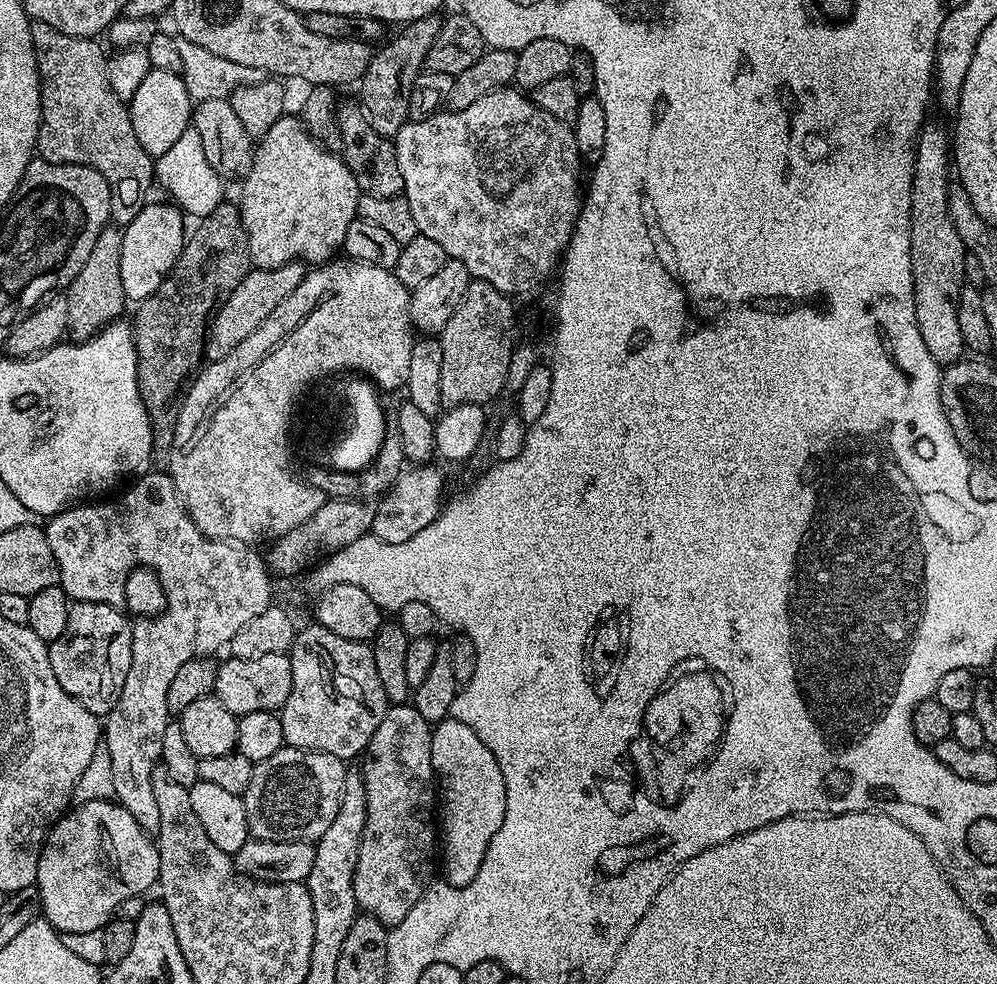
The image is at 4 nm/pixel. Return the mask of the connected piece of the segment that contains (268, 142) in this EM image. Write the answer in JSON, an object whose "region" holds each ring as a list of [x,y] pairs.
{"region":[[[291,114],[280,116],[278,122],[274,122],[274,126],[270,126],[270,130],[266,130],[266,134],[259,137],[258,143],[255,145],[252,153],[252,165],[248,173],[244,175],[242,181],[242,187],[244,187],[244,189],[240,192],[240,200],[238,199],[240,221],[246,230],[250,258],[255,267],[277,268],[278,266],[289,264],[295,260],[299,260],[308,266],[319,266],[325,262],[331,261],[333,257],[343,249],[346,230],[350,227],[350,222],[357,219],[356,207],[360,201],[362,189],[358,186],[356,175],[348,169],[347,163],[345,163],[339,155],[337,155],[338,157],[336,157],[336,155],[337,153],[335,151],[325,148],[316,137],[308,133],[308,129],[305,128],[303,120],[296,114],[292,114],[292,116]]]}

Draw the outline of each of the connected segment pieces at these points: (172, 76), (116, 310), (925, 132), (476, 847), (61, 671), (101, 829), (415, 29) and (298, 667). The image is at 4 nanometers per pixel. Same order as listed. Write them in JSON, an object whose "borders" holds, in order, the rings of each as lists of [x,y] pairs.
{"borders":[[[[153,68],[150,74],[146,74],[146,78],[142,78],[138,91],[128,104],[134,135],[142,145],[142,150],[146,150],[146,154],[153,158],[166,154],[166,150],[170,150],[170,146],[174,146],[174,142],[178,142],[178,138],[182,138],[182,134],[191,125],[193,107],[194,102],[180,73]]],[[[105,226],[94,238],[94,247],[86,262],[82,262],[82,270],[72,280],[66,289],[68,297],[68,331],[73,341],[88,342],[91,336],[96,336],[100,328],[112,324],[124,312],[126,299],[122,288],[121,261],[123,231],[116,226]]],[[[925,123],[916,138],[916,157],[912,163],[912,189],[910,190],[910,262],[914,278],[914,314],[918,318],[918,334],[922,334],[922,342],[926,342],[926,350],[930,350],[930,358],[941,366],[956,364],[965,355],[962,342],[962,330],[958,327],[958,298],[961,288],[965,287],[964,260],[966,253],[962,238],[958,238],[958,230],[954,230],[954,222],[950,222],[950,206],[946,206],[948,197],[948,168],[950,172],[950,132],[940,124]]],[[[449,718],[441,720],[432,730],[432,770],[438,781],[438,824],[442,831],[438,840],[442,845],[443,883],[461,888],[474,882],[474,874],[482,866],[482,858],[486,858],[486,850],[490,846],[490,838],[498,834],[498,826],[502,826],[502,818],[506,818],[506,782],[502,778],[502,770],[498,770],[498,758],[490,754],[486,742],[466,726],[466,722]]],[[[89,600],[73,603],[68,609],[62,638],[48,644],[48,657],[50,670],[54,670],[54,678],[58,678],[62,690],[78,698],[90,714],[107,717],[118,702],[118,694],[122,694],[126,674],[130,674],[132,620],[114,604]]],[[[99,800],[75,805],[52,825],[44,849],[40,852],[38,874],[34,887],[40,892],[40,910],[57,932],[85,934],[98,931],[116,916],[116,908],[126,898],[144,896],[147,888],[160,878],[160,859],[156,841],[130,818],[128,811],[112,800]]],[[[436,14],[418,18],[403,25],[393,40],[385,39],[373,51],[372,61],[368,63],[358,81],[358,89],[360,88],[358,103],[366,114],[366,122],[370,122],[370,126],[374,126],[378,134],[394,138],[398,130],[402,130],[402,126],[408,123],[410,90],[414,86],[414,78],[418,78],[424,68],[424,59],[426,54],[430,54],[430,45],[434,42],[434,38],[438,38],[440,22],[441,17]]],[[[309,624],[309,628],[301,627],[297,631],[290,649],[292,685],[283,708],[278,712],[284,743],[289,748],[334,754],[340,760],[352,762],[356,755],[357,759],[367,749],[374,730],[378,730],[378,722],[382,722],[389,710],[386,690],[382,690],[382,682],[374,666],[374,654],[367,643],[338,638],[338,634],[330,634],[330,630],[326,630],[321,624]]]]}

